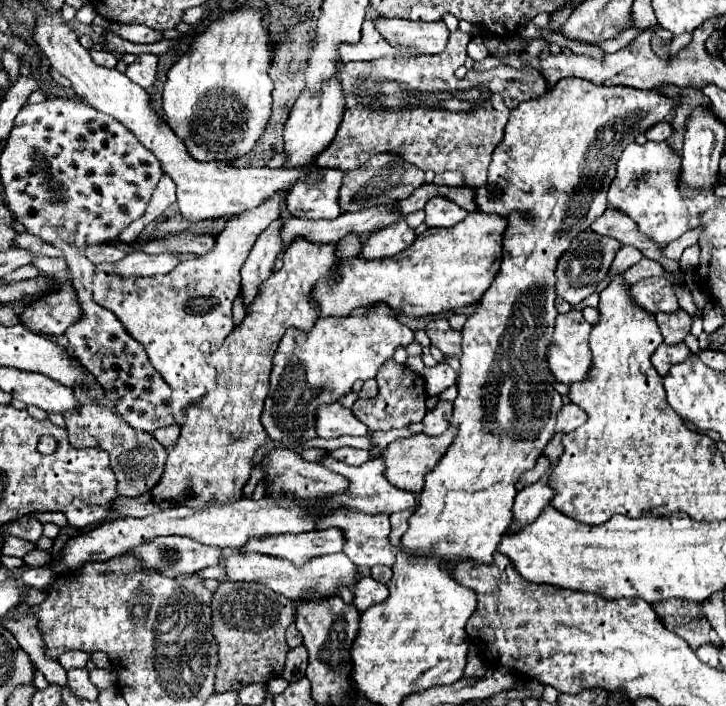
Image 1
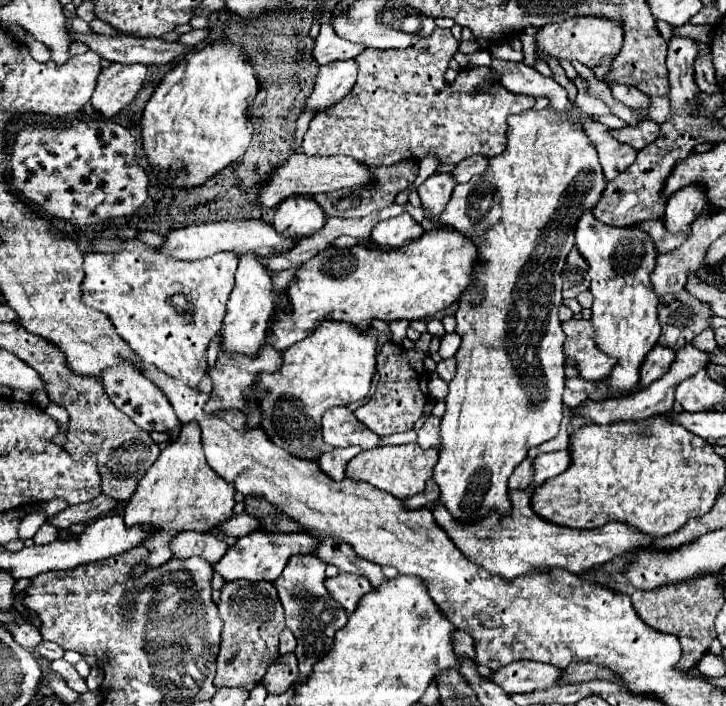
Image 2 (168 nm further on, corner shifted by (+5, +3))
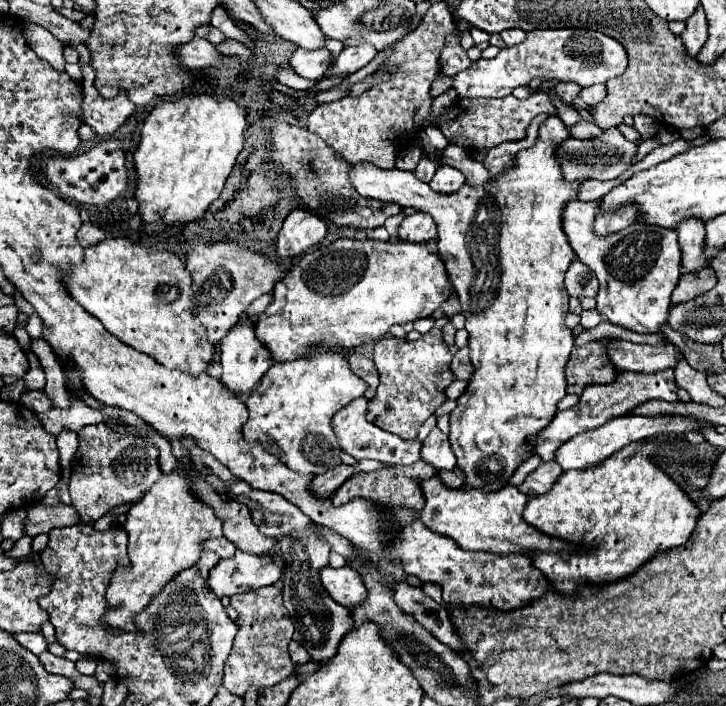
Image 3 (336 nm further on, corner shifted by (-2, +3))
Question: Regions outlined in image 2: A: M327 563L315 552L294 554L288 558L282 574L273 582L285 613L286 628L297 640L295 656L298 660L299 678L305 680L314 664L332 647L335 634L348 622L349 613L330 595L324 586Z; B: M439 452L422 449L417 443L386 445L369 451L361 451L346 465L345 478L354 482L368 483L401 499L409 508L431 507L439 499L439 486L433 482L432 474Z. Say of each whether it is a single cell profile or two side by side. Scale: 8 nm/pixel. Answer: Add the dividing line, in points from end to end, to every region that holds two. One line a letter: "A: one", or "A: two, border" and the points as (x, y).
A: one
B: two, border (431, 478), (424, 484), (421, 492), (409, 496), (402, 501)

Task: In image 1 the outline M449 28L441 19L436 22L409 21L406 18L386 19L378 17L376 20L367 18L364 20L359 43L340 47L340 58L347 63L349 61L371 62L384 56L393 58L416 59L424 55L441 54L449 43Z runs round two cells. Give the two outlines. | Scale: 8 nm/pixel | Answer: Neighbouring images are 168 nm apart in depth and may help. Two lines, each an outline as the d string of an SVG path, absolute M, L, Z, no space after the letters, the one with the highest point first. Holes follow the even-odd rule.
M376 18L377 31L393 45L416 49L424 55L441 54L449 43L449 28L441 19L436 22L409 21L406 18Z
M367 18L364 20L359 43L340 47L340 58L347 63L349 61L371 62L384 56L393 58L416 59L422 53L416 49L400 48L400 45L393 45L387 41L381 32L377 31L376 20Z

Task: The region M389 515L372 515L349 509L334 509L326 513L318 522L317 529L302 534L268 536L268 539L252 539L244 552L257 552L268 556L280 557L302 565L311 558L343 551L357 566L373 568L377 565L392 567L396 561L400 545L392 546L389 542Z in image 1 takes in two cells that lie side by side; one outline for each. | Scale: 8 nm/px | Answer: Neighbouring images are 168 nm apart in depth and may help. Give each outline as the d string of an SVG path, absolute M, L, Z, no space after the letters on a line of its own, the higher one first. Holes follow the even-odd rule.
M334 509L326 513L317 525L317 529L329 527L344 529L343 553L357 566L373 568L373 566L382 564L392 567L396 561L397 553L403 550L400 545L392 546L389 542L389 515L372 515L349 509Z
M329 527L302 534L268 536L268 539L252 539L244 552L257 552L280 557L302 565L311 558L343 551L344 529Z

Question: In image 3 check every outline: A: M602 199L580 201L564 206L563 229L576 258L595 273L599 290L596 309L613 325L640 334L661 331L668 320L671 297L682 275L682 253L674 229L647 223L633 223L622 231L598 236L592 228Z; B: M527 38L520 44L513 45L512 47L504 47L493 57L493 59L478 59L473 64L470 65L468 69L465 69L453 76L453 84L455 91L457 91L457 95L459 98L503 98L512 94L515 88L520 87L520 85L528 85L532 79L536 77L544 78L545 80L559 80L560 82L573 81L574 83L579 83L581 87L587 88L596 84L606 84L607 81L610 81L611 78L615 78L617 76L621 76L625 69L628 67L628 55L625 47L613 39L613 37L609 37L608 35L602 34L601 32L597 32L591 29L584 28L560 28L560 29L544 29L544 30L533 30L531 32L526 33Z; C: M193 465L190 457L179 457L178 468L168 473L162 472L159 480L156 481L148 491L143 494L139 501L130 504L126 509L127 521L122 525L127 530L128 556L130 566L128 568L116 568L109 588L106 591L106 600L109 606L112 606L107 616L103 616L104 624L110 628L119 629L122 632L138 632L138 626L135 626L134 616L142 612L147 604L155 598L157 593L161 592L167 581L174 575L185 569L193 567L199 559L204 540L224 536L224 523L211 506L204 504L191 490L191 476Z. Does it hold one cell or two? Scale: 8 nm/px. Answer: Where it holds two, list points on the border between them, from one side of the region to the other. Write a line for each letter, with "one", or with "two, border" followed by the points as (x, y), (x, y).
A: one
B: one
C: one

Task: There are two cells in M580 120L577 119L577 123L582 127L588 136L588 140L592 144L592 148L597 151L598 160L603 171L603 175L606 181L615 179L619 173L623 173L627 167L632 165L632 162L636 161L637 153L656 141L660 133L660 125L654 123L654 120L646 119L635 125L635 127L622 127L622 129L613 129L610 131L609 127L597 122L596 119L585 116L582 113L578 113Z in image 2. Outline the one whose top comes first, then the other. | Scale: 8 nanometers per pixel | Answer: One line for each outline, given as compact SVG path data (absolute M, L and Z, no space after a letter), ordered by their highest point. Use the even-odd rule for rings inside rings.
M578 113L578 116L580 120L577 119L577 123L585 131L592 148L597 151L606 181L615 179L619 173L623 173L632 162L636 161L638 151L614 139L609 127L582 113Z
M646 119L635 125L635 127L622 127L622 129L613 129L611 136L619 143L628 144L636 151L644 149L656 141L660 133L660 125L654 123L654 120Z

